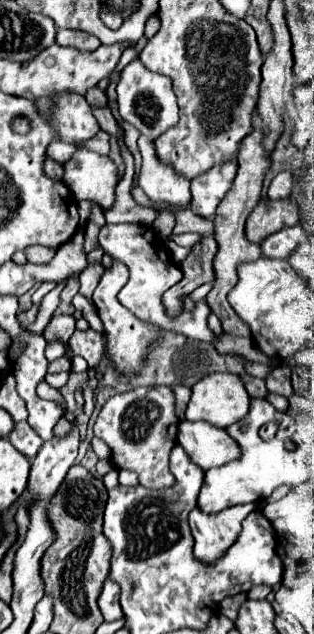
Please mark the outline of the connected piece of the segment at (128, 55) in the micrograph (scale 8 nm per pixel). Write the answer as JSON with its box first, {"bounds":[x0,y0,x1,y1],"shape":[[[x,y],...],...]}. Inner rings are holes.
{"bounds":[113,47,138,75],"shape":[[[129,47],[127,48],[121,55],[121,58],[113,72],[113,75],[119,75],[119,73],[122,71],[122,69],[130,63],[132,60],[134,60],[138,56],[138,52],[135,47]]]}

